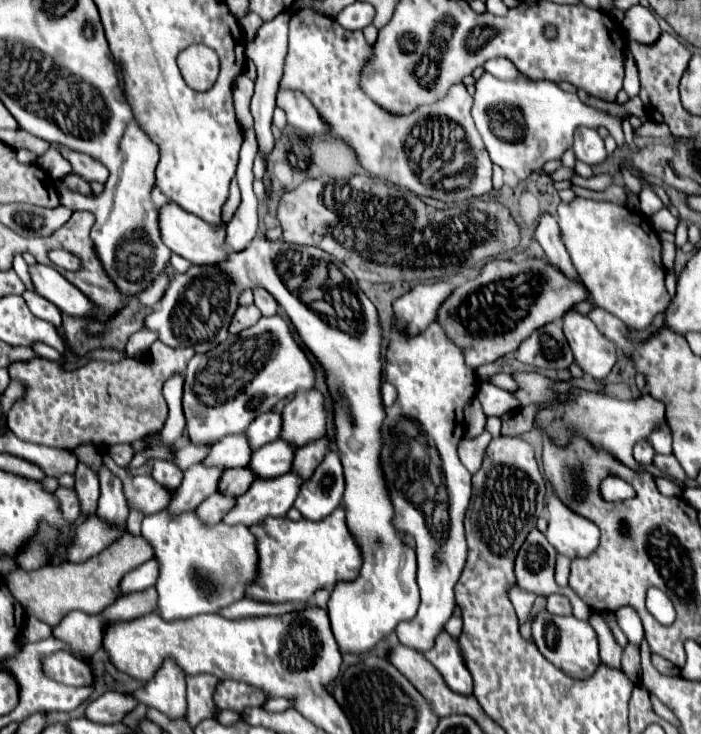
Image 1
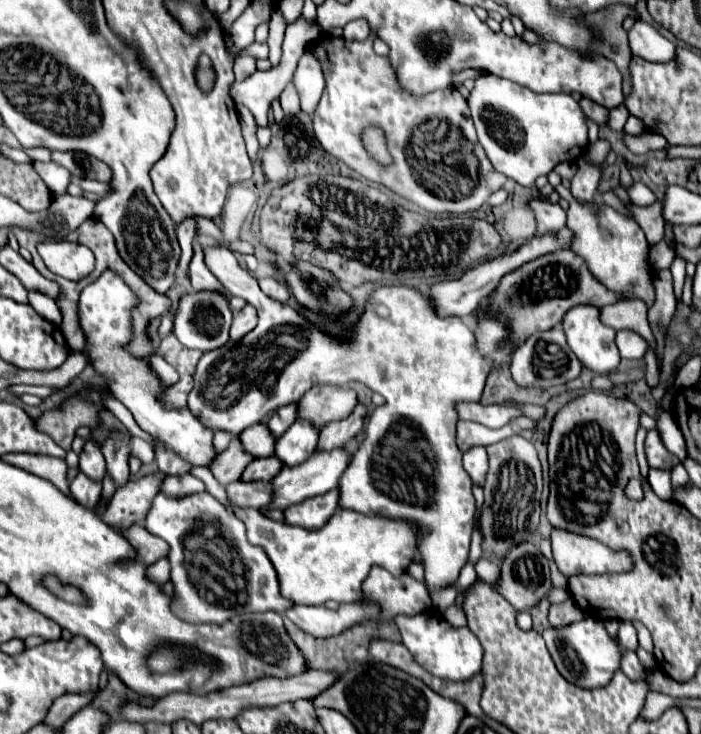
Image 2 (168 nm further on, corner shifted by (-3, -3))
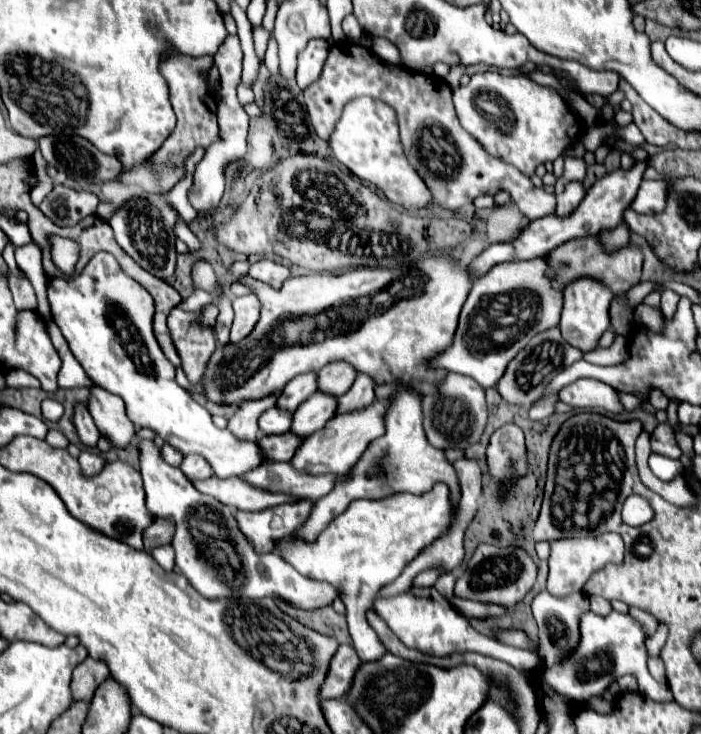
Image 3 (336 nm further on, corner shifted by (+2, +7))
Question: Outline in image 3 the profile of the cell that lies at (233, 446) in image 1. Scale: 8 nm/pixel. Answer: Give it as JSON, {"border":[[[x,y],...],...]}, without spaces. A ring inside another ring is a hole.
{"border":[[[272,407],[258,417],[258,427],[264,435],[282,435],[290,427],[290,413],[282,413],[278,407]]]}

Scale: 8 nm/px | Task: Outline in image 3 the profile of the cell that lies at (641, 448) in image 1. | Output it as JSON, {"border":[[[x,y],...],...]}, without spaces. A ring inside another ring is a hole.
{"border":[[[660,423],[652,435],[650,435],[650,445],[652,445],[652,451],[658,453],[658,455],[666,455],[670,459],[678,459],[682,455],[680,447],[676,445],[676,439],[674,439],[674,431],[670,429],[668,423]]]}

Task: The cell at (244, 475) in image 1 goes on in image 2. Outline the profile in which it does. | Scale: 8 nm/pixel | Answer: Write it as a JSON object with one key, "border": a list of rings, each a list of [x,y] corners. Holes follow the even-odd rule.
{"border":[[[275,455],[263,457],[263,459],[253,459],[243,473],[243,481],[255,481],[255,479],[271,481],[281,471],[281,467],[283,467],[283,463],[279,463],[279,459],[275,459]]]}

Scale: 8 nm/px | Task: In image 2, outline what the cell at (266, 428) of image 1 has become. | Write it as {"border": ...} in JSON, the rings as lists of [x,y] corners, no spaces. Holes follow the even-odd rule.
{"border":[[[291,403],[287,407],[279,407],[279,411],[275,411],[267,421],[267,427],[273,431],[275,437],[279,437],[295,423],[295,419],[297,419],[297,403]]]}

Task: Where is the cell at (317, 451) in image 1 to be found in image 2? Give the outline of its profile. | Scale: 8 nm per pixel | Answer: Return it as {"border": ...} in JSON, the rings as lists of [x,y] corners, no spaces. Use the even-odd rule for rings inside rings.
{"border":[[[357,403],[357,407],[353,409],[349,417],[331,421],[329,425],[325,425],[319,435],[319,449],[345,447],[347,441],[351,441],[363,429],[365,417],[367,417],[367,407],[363,403]]]}

